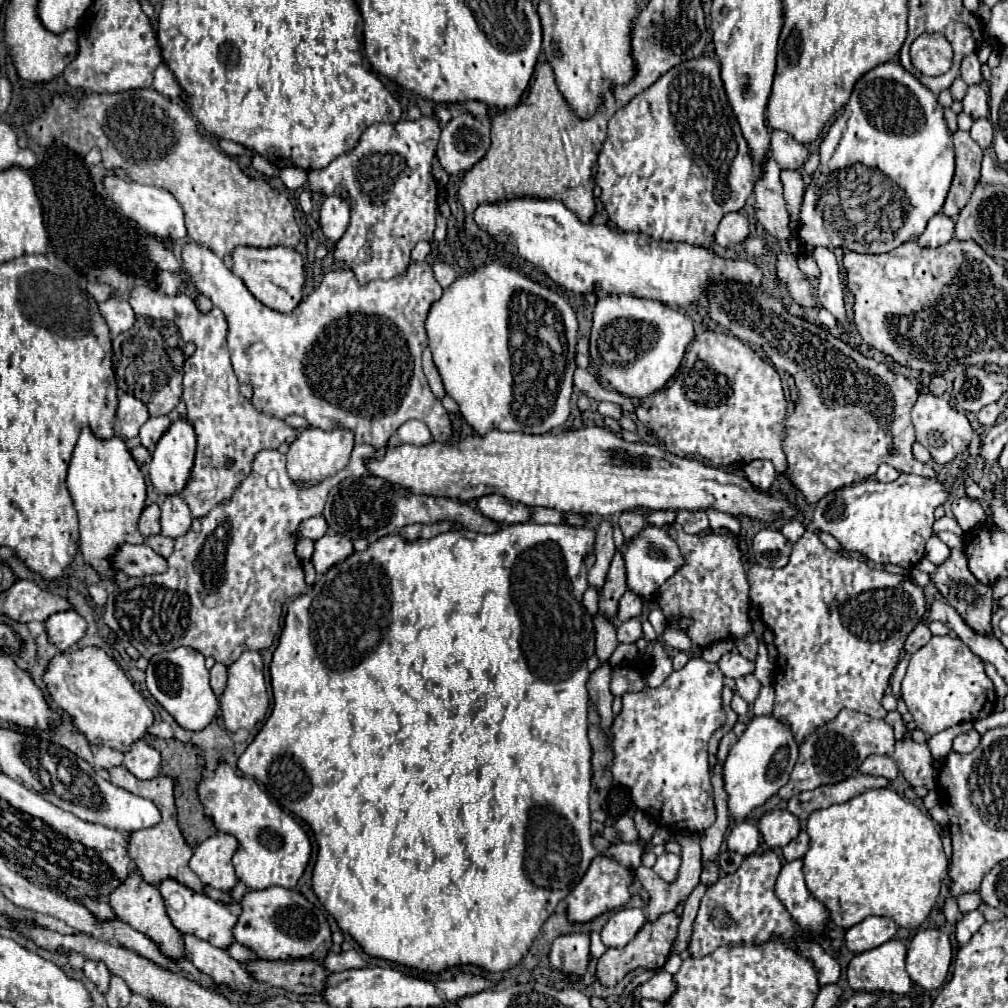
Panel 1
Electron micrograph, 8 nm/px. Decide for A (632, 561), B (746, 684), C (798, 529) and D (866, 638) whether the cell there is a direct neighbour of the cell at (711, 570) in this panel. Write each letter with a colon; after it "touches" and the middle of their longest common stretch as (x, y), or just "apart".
A: touches (679, 568)
B: apart
C: apart
D: touches (749, 586)

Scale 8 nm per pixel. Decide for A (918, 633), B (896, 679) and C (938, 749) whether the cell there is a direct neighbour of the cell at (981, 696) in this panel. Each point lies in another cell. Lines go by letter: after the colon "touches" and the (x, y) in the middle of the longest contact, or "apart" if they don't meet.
A: touches (923, 645)
B: touches (904, 675)
C: touches (951, 727)

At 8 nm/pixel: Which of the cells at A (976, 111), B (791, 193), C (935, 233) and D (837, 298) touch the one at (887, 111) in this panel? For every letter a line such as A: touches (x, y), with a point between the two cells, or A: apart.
A: apart
B: touches (799, 204)
C: touches (927, 224)
D: touches (820, 247)

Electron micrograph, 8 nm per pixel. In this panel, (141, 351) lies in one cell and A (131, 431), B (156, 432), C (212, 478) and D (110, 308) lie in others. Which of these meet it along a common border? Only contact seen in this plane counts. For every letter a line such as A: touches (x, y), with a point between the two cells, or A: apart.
A: touches (138, 399)
B: touches (159, 415)
C: touches (182, 377)
D: touches (127, 330)

